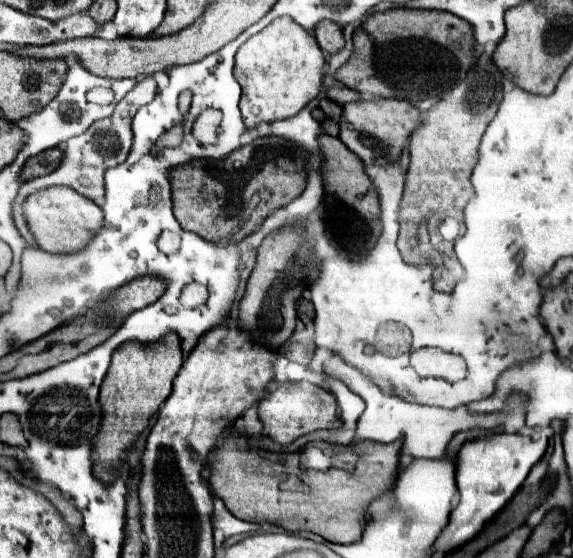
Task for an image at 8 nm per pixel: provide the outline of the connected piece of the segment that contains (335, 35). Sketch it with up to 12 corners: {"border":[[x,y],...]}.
{"border":[[322,20],[314,36],[324,52],[344,46],[342,28]]}

